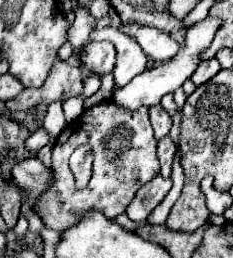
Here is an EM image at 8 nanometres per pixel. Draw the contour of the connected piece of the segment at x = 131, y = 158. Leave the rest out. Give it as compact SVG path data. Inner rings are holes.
M102 102L86 110L80 118L70 122L54 142L52 150L52 182L36 200L36 214L42 218L44 226L56 232L64 232L74 226L78 218L88 212L102 212L106 218L114 218L126 210L136 190L146 184L154 174L160 172L156 146L148 114L148 108L142 110L118 110L112 102ZM80 144L90 144L94 150L94 168L92 178L84 190L74 188L74 176L68 168L68 158L72 150ZM112 146L124 146L120 150Z

